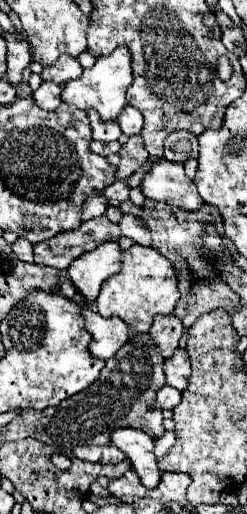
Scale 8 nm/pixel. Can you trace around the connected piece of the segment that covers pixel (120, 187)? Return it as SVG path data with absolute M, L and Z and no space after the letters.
M118 179L110 187L106 187L104 197L114 199L114 201L126 201L129 199L130 189L128 189L128 179Z

